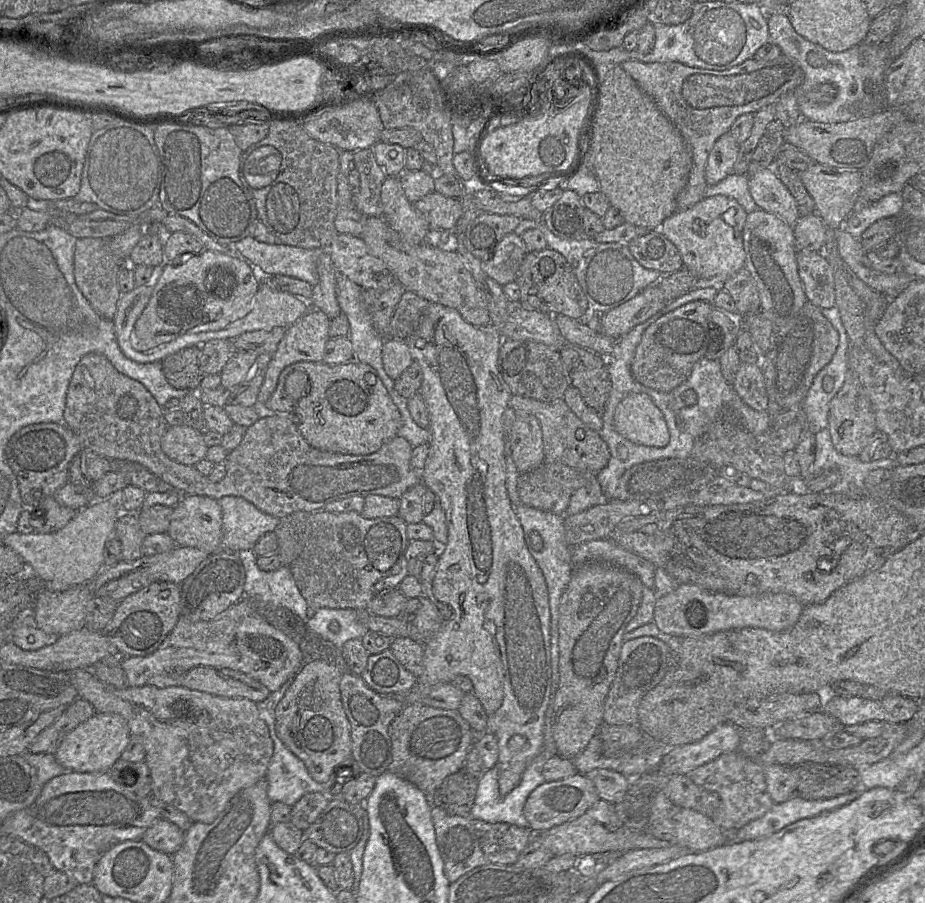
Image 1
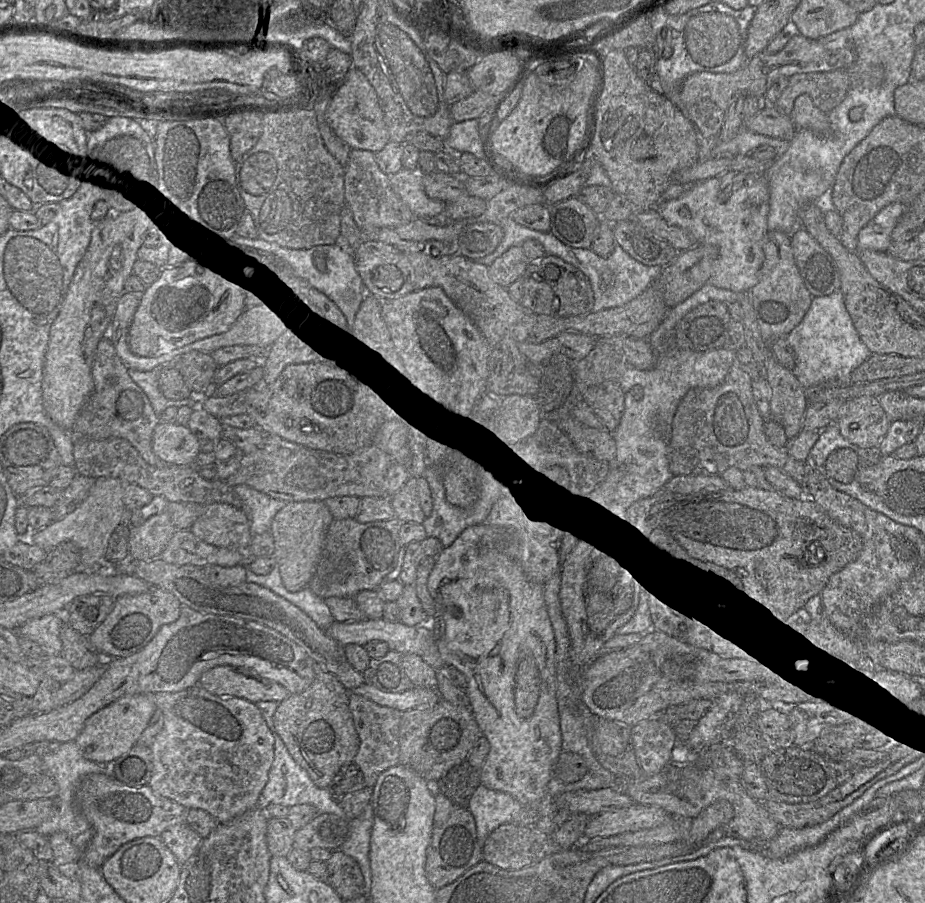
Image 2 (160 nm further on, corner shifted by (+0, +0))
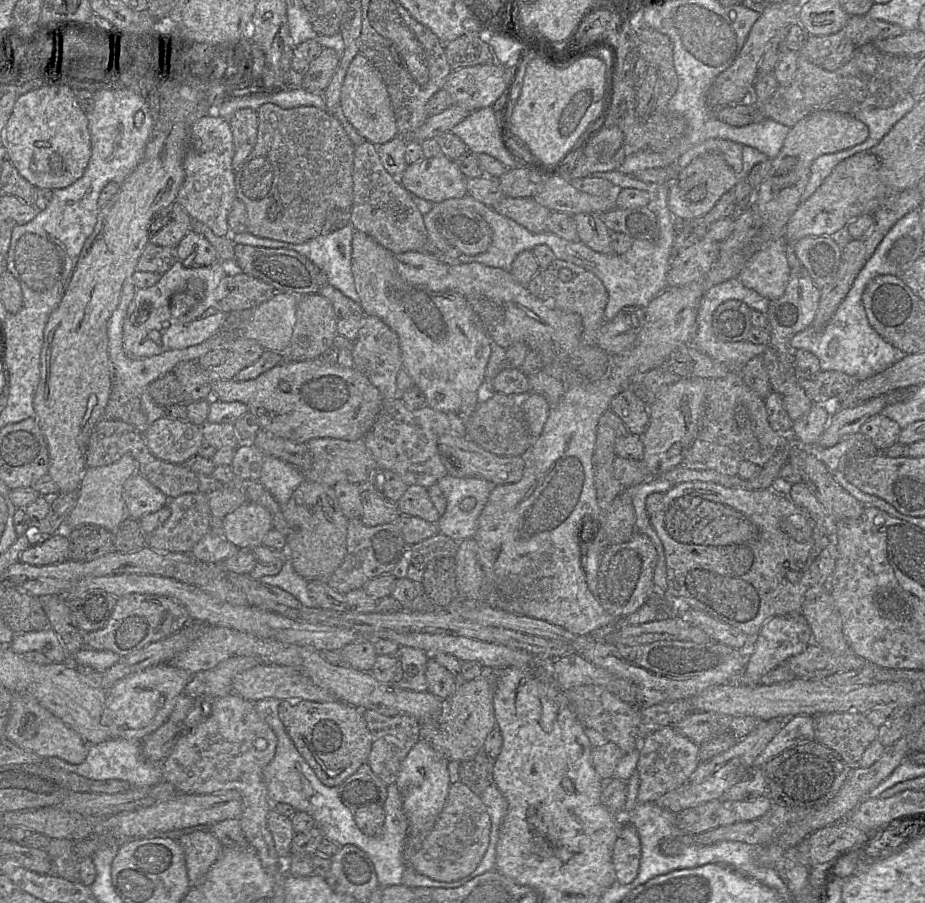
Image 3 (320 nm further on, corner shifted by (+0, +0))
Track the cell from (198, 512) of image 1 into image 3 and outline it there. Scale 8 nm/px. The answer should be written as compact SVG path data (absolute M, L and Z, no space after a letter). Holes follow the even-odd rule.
M247 502L221 520L221 535L238 549L253 549L262 545L263 539L273 528L272 516L263 506Z

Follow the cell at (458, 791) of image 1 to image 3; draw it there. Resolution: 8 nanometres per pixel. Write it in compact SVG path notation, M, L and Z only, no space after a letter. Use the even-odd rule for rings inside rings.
M482 748L473 759L460 763L459 781L476 795L481 795L485 788L493 783L495 760Z

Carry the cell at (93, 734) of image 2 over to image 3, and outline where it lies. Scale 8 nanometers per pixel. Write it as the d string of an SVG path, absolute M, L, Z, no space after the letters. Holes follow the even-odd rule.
M170 662L157 664L140 672L128 675L117 681L109 690L101 724L107 728L111 738L140 740L155 732L169 718L178 698L183 693L192 674L180 669Z

